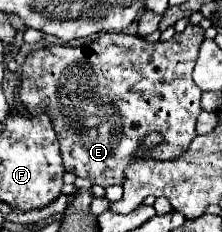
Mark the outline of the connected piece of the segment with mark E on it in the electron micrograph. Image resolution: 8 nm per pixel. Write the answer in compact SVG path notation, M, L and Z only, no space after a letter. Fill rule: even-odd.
M187 25L185 31L175 33L169 41L155 43L127 33L103 33L99 39L83 47L45 43L37 51L31 51L23 61L19 97L29 113L31 109L45 109L49 115L61 143L65 171L105 189L111 185L123 185L125 169L135 161L137 153L145 153L157 161L177 159L187 151L197 135L195 121L201 113L201 89L193 83L191 71L203 39L203 29L199 25ZM153 131L161 133L163 141L151 151L143 151L143 139Z

